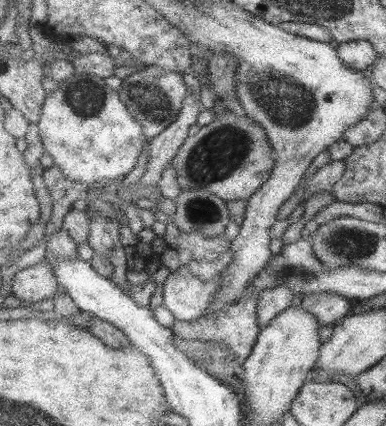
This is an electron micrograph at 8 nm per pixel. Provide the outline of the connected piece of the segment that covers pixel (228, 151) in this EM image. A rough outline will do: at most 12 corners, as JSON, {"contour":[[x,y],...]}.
{"contour":[[227,113],[173,162],[182,192],[248,200],[271,178],[268,134]]}

